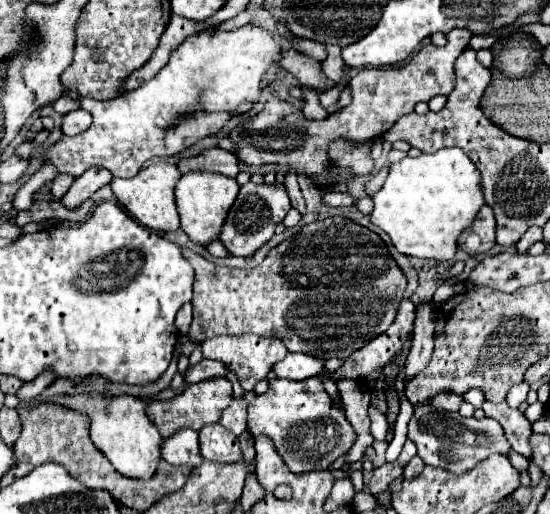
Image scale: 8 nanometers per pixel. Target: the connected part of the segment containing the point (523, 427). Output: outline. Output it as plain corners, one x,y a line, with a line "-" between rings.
484,402
482,410
488,418
494,418
502,424
506,438
510,440
514,452
522,454
524,458
532,456
532,446
528,442
528,438
532,434
532,422
528,422
528,418
520,410
510,408
506,402
502,402
502,404

